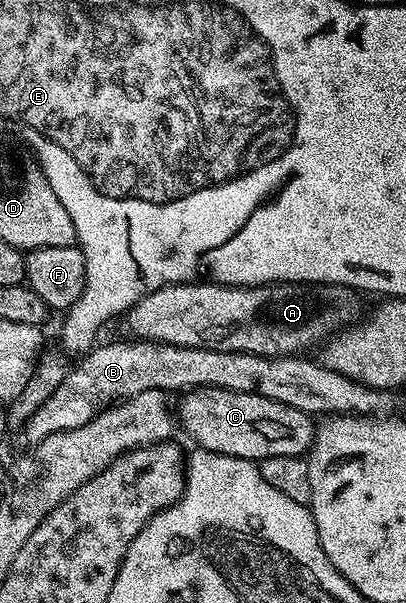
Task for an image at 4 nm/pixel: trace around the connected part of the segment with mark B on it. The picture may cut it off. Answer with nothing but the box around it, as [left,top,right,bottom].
[22,340,381,443]

